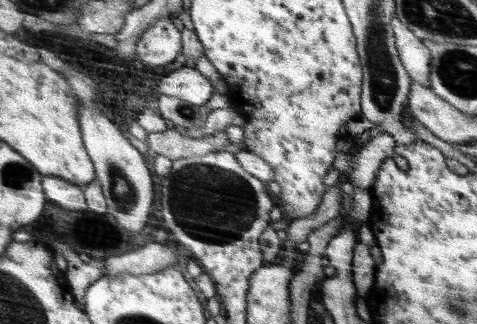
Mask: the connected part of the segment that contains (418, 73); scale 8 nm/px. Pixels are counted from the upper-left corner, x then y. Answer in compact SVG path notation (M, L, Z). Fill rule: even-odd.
M398 19L393 20L393 32L397 33L398 52L401 52L402 64L410 73L414 82L429 88L431 52L424 43L412 34Z

